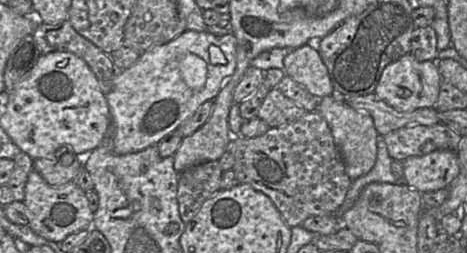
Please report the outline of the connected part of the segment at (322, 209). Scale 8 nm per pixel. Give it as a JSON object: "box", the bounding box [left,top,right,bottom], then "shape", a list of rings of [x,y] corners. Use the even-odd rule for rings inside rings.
{"box":[232,111,352,228],"shape":[[[317,111],[307,112],[287,125],[270,128],[262,136],[247,138],[236,135],[232,140],[235,142],[233,171],[239,184],[250,184],[267,195],[290,228],[301,225],[309,216],[334,214],[343,203],[352,180],[345,171],[327,121]]]}

